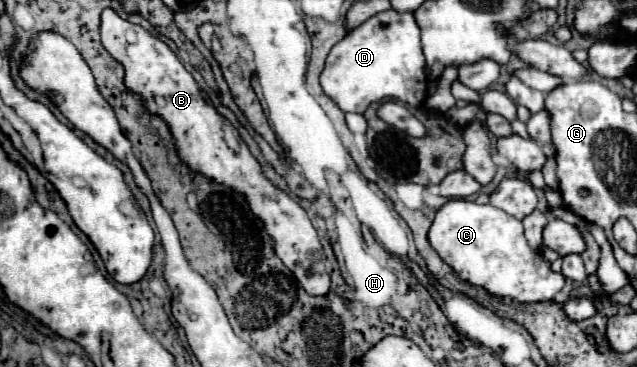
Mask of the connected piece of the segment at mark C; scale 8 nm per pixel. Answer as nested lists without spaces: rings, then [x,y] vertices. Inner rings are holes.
[[[450,199],[438,209],[428,241],[464,281],[484,287],[496,297],[512,297],[520,303],[544,303],[552,301],[566,283],[562,273],[554,273],[550,261],[528,245],[522,221],[492,205]]]

